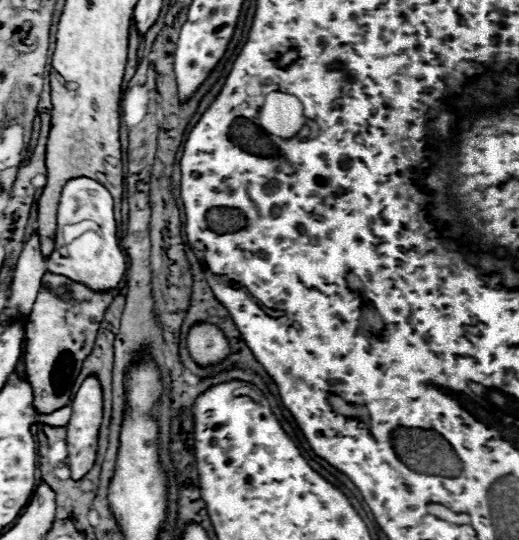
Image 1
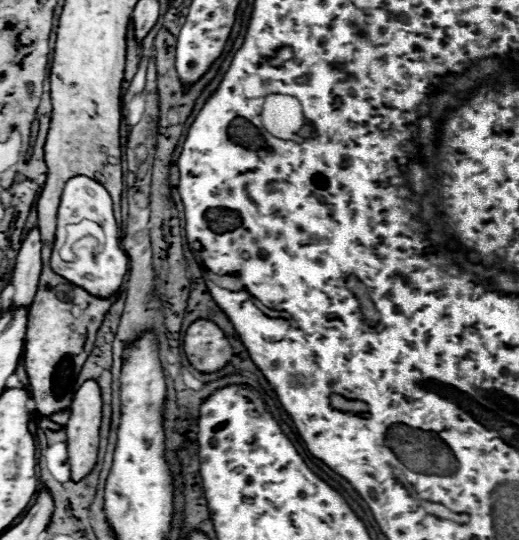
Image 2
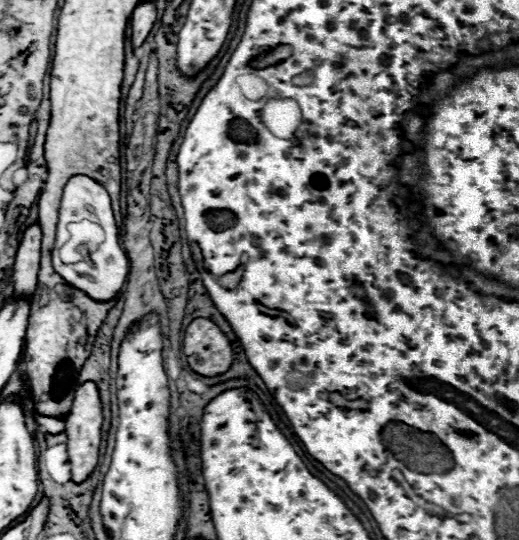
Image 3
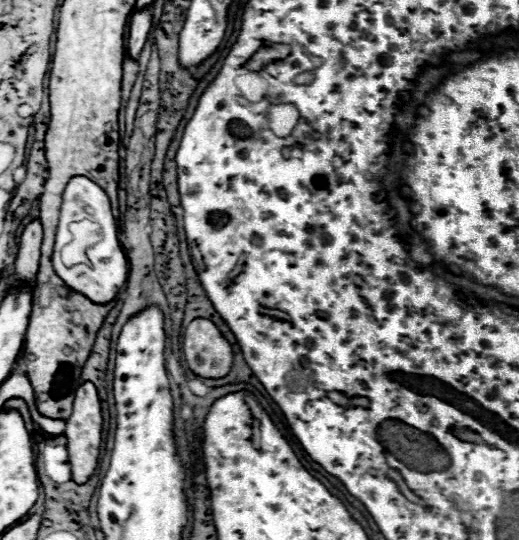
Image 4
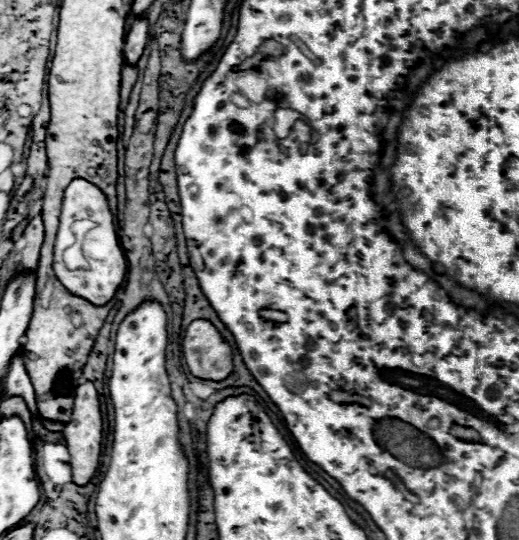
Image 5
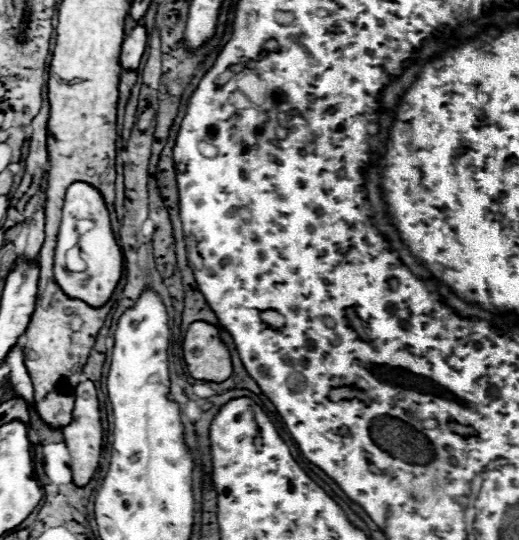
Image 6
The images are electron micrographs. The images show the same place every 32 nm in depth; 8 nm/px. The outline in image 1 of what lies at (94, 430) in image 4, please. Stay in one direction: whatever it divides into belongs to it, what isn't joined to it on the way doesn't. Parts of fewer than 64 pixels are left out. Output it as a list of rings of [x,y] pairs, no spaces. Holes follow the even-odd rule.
[[[90,376],[82,382],[80,390],[76,392],[74,400],[72,400],[72,416],[66,424],[66,442],[68,442],[68,466],[72,472],[72,480],[80,480],[82,476],[86,476],[94,462],[96,462],[96,452],[98,452],[98,430],[100,430],[100,422],[102,422],[102,388],[100,382]]]

